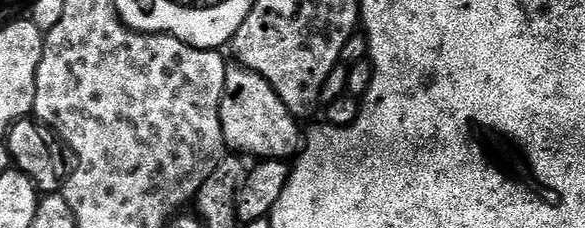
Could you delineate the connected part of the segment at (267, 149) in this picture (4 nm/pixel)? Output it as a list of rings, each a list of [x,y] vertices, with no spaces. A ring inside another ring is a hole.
[[[240,65],[230,66],[226,70],[225,84],[221,94],[221,124],[223,125],[225,146],[230,152],[241,157],[250,155],[253,161],[292,160],[303,146],[303,130],[301,131],[301,127],[297,123],[300,123],[298,116],[292,115],[287,109],[287,105],[283,105],[283,101],[279,101],[279,93],[275,93],[275,89],[271,89],[271,85],[267,85],[267,81],[263,81],[263,77],[259,77],[259,73],[248,71],[246,67]]]

